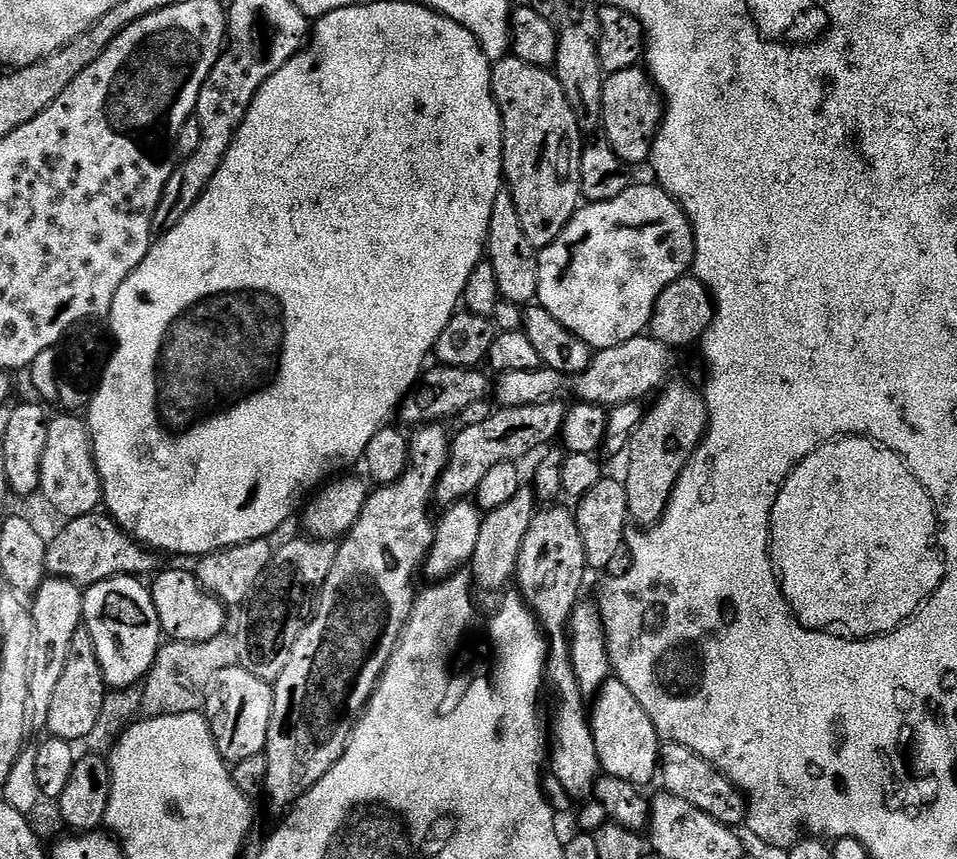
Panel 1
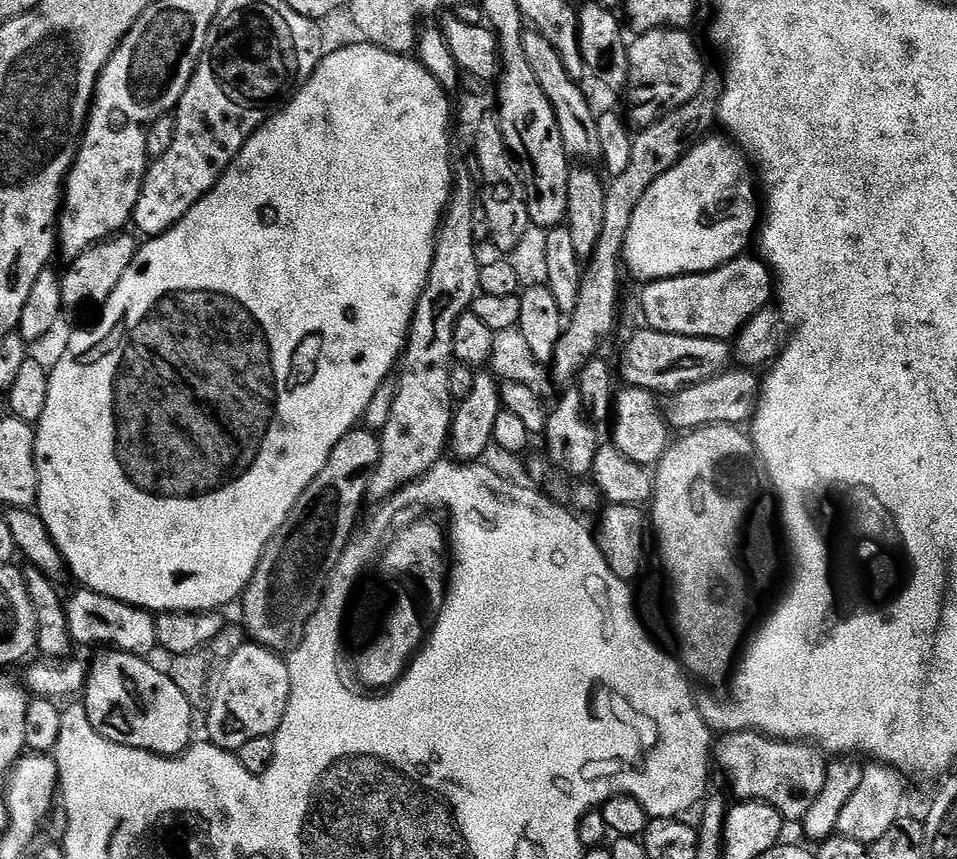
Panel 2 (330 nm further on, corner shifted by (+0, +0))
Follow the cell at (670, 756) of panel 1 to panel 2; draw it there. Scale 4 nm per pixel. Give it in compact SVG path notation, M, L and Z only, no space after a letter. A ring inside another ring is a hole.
M729 732L721 735L718 740L718 756L720 752L720 768L724 771L724 776L728 779L728 784L732 787L731 795L737 801L741 800L761 800L770 806L774 806L774 810L778 810L778 814L784 816L785 821L796 822L803 821L806 810L810 810L810 806L814 806L814 798L818 798L818 794L822 794L822 786L826 782L826 774L828 773L828 765L826 763L826 756L821 749L813 746L808 742L789 742L787 740L774 740L771 736L764 735L763 732Z

